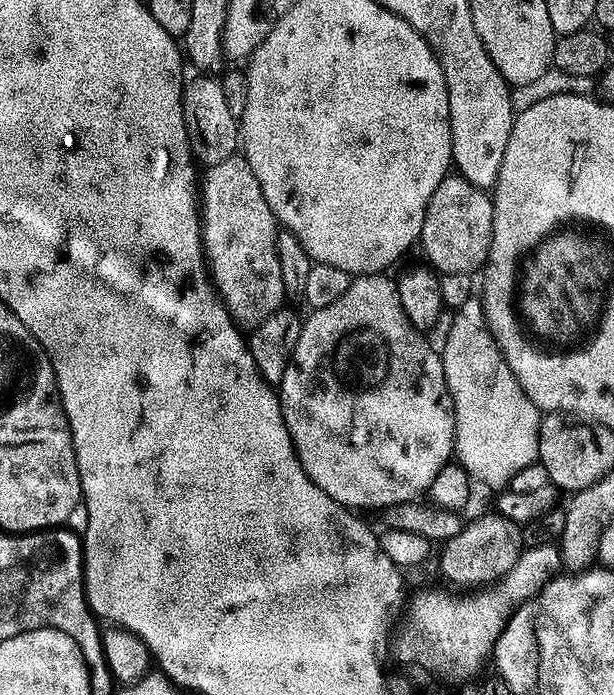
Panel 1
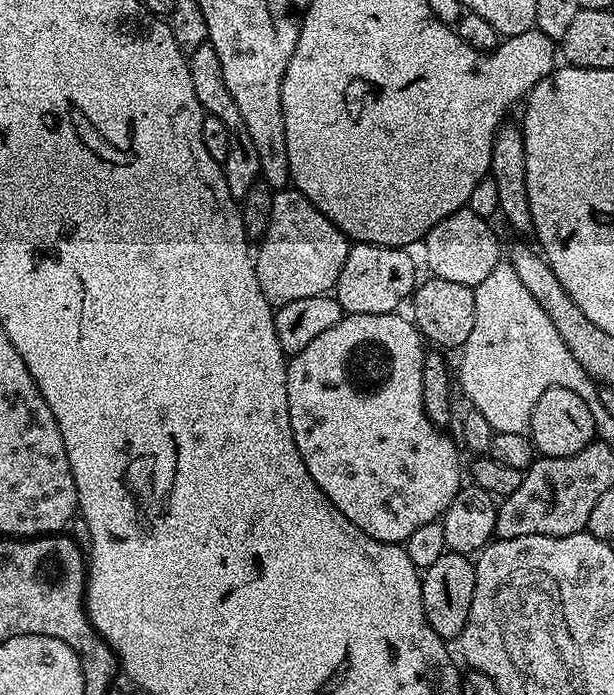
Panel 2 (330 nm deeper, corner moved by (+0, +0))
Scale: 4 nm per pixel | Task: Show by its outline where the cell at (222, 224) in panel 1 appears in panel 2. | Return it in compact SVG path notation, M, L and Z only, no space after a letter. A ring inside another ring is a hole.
M280 190L273 195L268 229L266 230L266 234L260 237L258 247L254 252L254 263L256 265L256 277L258 278L260 293L266 297L269 304L279 306L286 302L298 302L298 298L314 298L315 296L322 296L331 293L338 282L338 276L342 270L342 266L346 263L350 241L344 233L338 230L338 226L334 226L334 222L330 222L330 218L326 218L326 214L319 212L319 210L316 209L316 207L314 207L314 205L312 205L300 192L295 190Z

